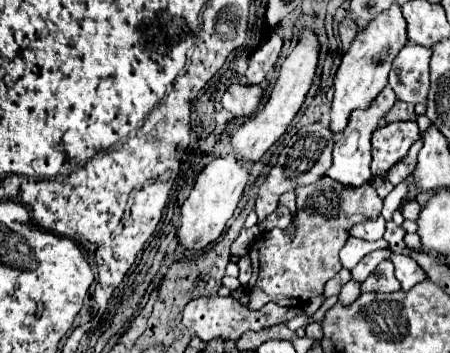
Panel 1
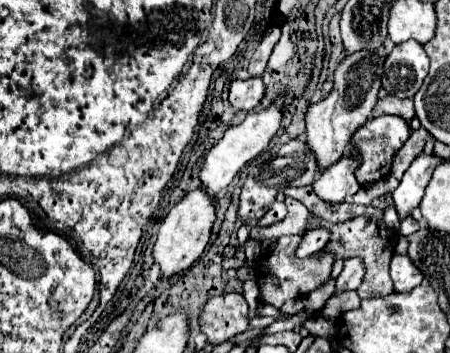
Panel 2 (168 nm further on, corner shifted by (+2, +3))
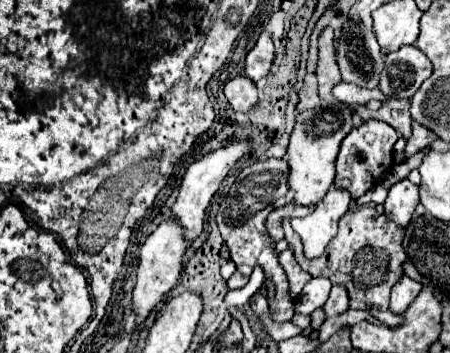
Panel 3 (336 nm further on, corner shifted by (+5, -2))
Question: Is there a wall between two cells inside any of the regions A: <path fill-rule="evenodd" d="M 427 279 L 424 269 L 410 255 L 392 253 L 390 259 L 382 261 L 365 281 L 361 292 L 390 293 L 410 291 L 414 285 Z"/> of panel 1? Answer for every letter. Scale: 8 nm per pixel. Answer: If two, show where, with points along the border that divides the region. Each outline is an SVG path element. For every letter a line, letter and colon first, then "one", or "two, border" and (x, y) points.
A: two, border (389, 259), (394, 274), (401, 289)

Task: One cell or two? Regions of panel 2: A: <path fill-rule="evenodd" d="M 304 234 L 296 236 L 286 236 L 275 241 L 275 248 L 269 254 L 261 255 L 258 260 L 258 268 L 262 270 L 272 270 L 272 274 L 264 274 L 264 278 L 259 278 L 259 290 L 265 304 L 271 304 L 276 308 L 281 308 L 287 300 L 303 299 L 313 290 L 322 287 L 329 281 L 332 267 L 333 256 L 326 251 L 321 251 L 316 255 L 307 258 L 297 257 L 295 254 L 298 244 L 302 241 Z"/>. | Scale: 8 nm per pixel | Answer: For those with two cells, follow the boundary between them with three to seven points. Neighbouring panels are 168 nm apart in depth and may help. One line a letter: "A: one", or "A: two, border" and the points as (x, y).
A: one

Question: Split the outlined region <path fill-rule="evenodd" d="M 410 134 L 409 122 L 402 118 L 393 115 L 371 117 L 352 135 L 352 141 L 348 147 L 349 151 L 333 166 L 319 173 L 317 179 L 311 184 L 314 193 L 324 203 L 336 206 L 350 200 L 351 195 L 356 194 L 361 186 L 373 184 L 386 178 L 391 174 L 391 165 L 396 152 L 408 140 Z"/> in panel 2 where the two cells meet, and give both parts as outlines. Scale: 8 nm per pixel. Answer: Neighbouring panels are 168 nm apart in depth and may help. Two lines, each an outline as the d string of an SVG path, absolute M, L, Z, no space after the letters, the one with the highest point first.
M393 115L371 117L354 132L348 150L359 159L360 166L355 170L355 175L360 186L373 184L391 174L394 156L408 140L410 134L409 122Z
M346 152L333 166L319 173L311 184L314 193L330 206L350 200L351 195L356 194L361 188L355 175L358 166L360 166L359 159L351 152Z

